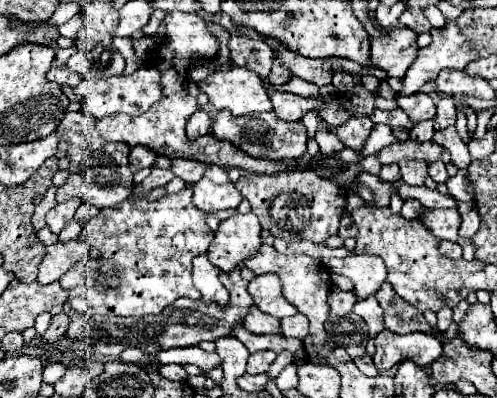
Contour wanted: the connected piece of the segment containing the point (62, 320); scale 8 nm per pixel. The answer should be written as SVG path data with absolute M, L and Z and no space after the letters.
M62 312L62 314L56 314L56 316L52 316L52 324L50 324L50 328L44 332L44 340L48 340L48 342L54 342L56 338L60 338L60 336L64 336L66 334L66 330L68 330L68 324L70 324L70 318Z

